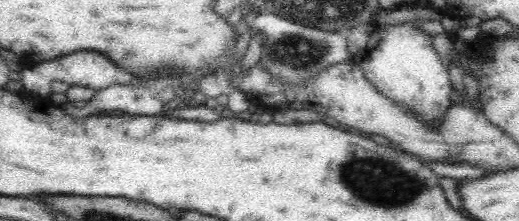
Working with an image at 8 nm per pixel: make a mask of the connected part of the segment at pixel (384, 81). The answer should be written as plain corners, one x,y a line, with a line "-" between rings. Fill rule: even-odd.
399,22
375,29
356,61
367,79
386,98
413,108
423,118
433,118
435,122
435,118
439,118
439,114
449,106
453,86
448,66
437,53
431,37
413,22

